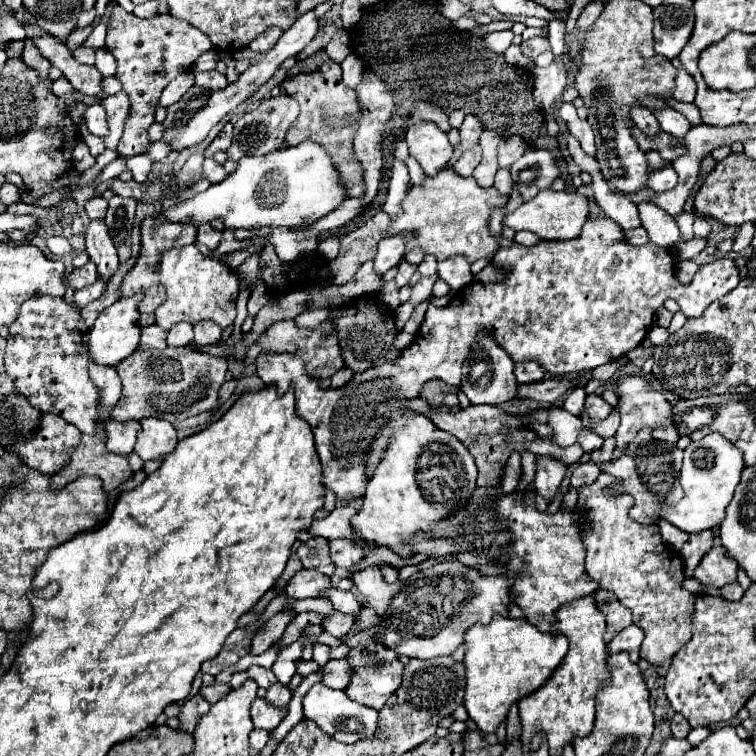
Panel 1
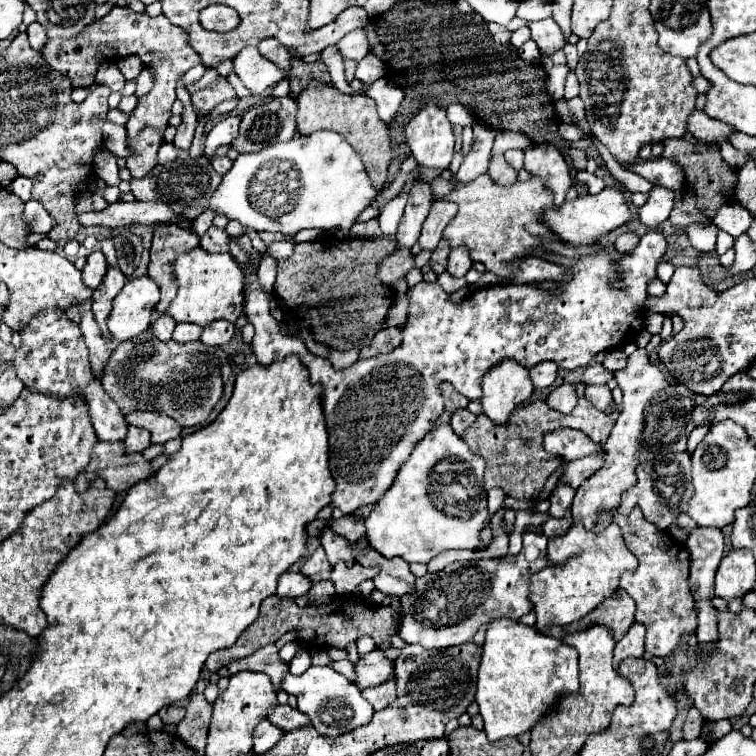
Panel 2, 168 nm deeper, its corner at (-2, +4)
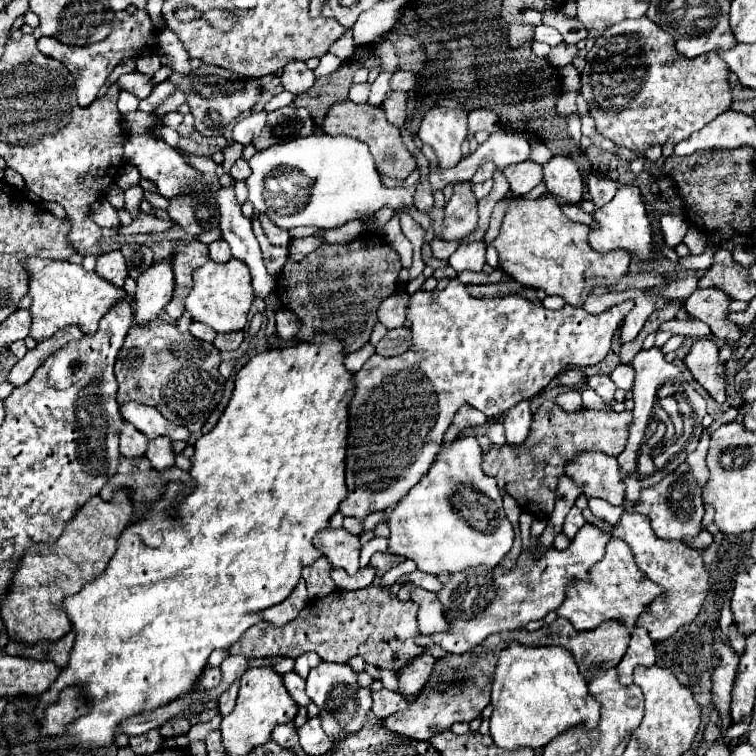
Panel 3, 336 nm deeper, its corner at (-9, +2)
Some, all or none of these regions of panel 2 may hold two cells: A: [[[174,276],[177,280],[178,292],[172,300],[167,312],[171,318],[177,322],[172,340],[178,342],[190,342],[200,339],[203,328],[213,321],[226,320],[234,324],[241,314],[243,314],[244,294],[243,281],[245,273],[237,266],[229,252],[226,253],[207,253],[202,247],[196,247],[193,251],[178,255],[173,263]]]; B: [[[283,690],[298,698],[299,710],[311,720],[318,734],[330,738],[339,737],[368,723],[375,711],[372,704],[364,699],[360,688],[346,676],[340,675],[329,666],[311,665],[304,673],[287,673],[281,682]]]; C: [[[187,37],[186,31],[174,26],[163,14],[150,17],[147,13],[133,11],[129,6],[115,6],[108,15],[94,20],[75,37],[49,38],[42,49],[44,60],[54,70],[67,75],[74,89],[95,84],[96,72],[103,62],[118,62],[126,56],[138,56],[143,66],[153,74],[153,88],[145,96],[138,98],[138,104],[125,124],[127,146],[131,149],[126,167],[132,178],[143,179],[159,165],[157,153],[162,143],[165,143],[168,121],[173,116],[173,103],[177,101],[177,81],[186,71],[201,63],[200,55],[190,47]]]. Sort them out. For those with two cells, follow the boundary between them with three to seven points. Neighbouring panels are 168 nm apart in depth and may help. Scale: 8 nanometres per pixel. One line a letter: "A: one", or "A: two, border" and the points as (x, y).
A: two, border (177, 323), (182, 321), (194, 322), (202, 328)
B: one
C: one

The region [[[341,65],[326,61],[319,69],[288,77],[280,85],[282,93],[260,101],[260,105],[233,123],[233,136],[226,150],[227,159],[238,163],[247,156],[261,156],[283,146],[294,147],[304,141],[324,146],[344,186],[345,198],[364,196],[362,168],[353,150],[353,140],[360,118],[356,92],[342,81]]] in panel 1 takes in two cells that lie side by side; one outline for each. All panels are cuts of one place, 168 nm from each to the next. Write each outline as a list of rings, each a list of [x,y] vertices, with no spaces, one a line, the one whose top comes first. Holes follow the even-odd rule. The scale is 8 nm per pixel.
[[[326,61],[319,69],[288,77],[280,85],[283,92],[292,97],[299,106],[299,115],[288,128],[285,135],[285,146],[294,147],[304,141],[312,141],[324,146],[330,160],[338,172],[344,186],[345,198],[352,199],[364,196],[362,168],[353,150],[353,140],[360,118],[360,107],[356,92],[342,81],[341,65]]]
[[[286,92],[280,93],[278,97],[270,97],[260,101],[260,105],[242,115],[233,123],[233,136],[230,147],[226,150],[227,159],[238,163],[240,159],[247,156],[261,156],[272,154],[272,152],[285,146],[285,135],[288,128],[299,115],[298,103]]]

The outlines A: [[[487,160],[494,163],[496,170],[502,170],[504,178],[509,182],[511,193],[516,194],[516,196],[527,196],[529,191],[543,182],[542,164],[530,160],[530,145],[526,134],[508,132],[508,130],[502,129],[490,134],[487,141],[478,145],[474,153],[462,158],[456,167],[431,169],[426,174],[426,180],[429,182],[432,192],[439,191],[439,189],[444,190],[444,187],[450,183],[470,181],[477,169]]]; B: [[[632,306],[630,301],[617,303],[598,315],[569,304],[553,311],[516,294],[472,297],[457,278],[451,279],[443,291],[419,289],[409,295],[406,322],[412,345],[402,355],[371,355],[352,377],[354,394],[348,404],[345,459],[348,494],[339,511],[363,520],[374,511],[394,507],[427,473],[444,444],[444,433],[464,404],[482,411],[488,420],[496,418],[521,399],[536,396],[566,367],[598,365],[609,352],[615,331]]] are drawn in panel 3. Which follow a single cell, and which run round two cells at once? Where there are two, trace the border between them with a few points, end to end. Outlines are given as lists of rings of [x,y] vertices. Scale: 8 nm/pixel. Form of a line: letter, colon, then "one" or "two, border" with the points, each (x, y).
A: two, border (529, 159), (508, 164), (501, 169)
B: one

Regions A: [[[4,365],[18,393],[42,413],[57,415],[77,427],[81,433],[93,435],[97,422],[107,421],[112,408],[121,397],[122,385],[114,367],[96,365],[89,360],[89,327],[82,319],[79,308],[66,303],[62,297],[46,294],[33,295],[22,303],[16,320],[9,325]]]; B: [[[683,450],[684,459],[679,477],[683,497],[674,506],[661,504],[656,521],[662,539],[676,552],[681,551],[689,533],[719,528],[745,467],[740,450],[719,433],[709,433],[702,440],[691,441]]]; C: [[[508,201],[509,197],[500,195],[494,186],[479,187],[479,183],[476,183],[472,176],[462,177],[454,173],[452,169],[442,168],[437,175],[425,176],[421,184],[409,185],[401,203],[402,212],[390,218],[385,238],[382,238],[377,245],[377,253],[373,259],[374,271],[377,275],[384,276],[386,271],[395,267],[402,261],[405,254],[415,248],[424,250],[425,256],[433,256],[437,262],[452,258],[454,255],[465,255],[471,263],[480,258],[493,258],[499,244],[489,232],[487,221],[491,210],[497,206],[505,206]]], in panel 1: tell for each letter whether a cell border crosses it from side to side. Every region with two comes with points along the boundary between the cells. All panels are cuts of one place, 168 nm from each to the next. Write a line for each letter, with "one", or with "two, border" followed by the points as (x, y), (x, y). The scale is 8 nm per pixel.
A: two, border (90, 361), (87, 364), (88, 376), (98, 394), (98, 402), (96, 404), (97, 421)
B: two, border (659, 518), (667, 520), (688, 534)
C: two, border (385, 238), (397, 234), (404, 243), (405, 253)

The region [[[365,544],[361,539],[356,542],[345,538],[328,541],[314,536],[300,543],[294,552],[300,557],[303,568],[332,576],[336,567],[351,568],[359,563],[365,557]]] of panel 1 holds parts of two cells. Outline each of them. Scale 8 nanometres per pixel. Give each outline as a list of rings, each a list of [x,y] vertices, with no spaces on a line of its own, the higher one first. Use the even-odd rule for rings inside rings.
[[[314,536],[305,543],[300,543],[294,552],[300,557],[303,568],[320,571],[324,575],[334,575],[336,566],[329,554],[329,541],[324,537]]]
[[[350,539],[329,541],[329,554],[336,567],[351,568],[365,557],[365,542],[361,539],[353,542]]]

